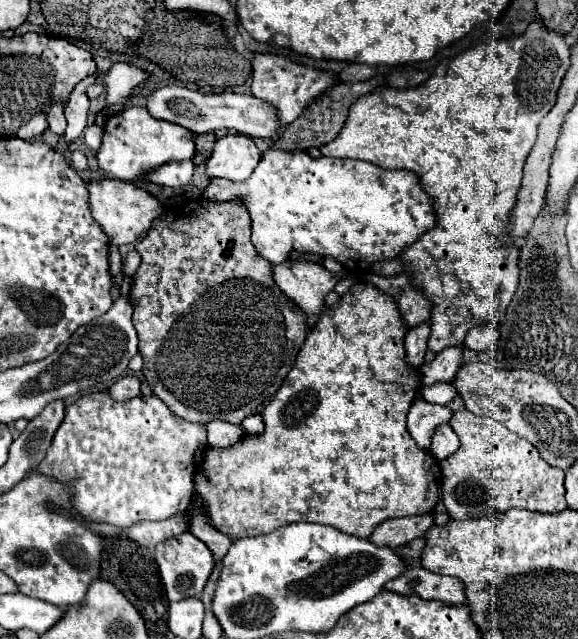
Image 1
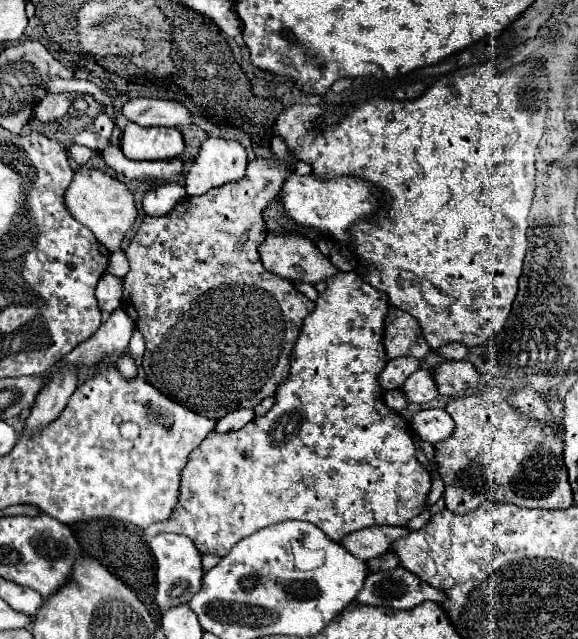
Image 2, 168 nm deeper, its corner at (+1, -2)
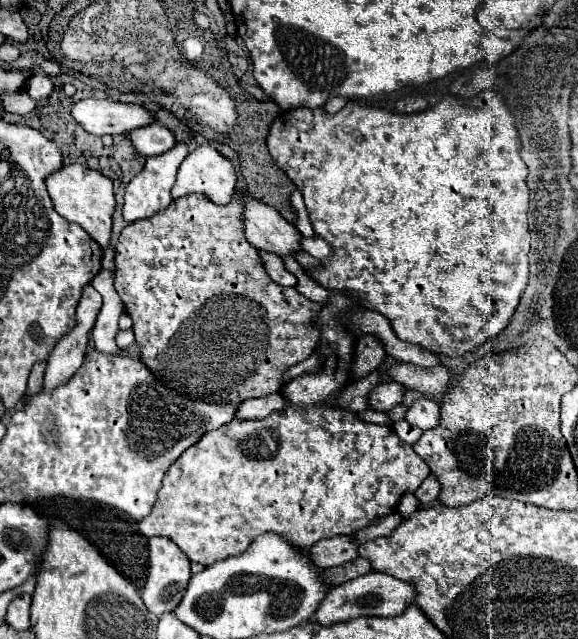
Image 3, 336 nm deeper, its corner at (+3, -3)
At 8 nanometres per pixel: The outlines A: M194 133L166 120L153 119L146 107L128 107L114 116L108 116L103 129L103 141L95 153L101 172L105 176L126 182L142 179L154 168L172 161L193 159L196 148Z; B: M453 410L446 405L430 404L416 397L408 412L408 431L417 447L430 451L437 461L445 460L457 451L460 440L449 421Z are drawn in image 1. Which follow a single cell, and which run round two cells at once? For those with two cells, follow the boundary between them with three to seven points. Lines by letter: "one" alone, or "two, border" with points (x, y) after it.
A: one
B: two, border (447, 423), (441, 423), (434, 430), (430, 436), (428, 449)

